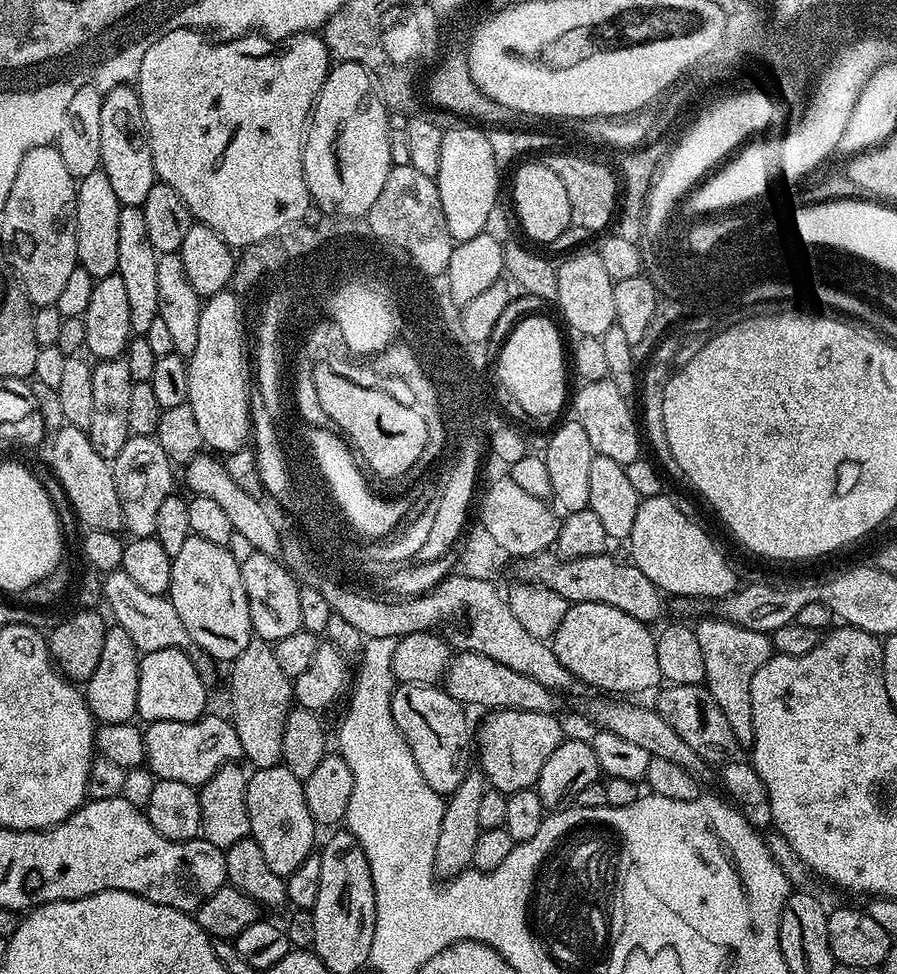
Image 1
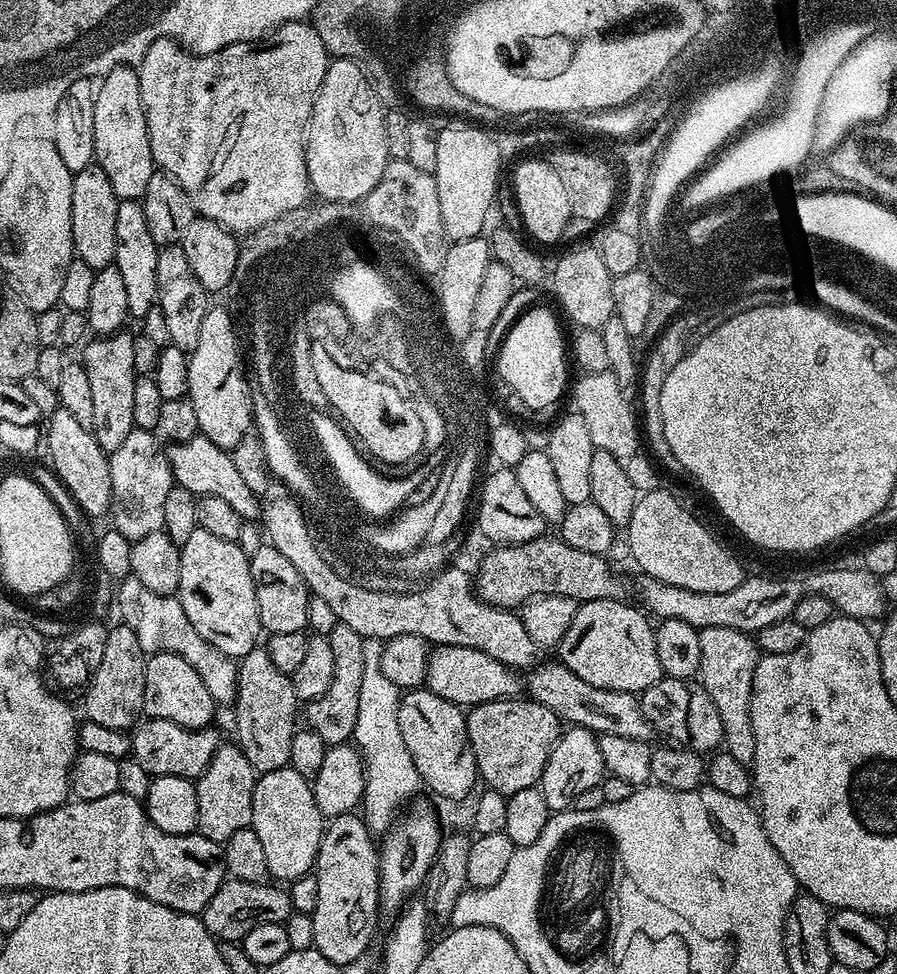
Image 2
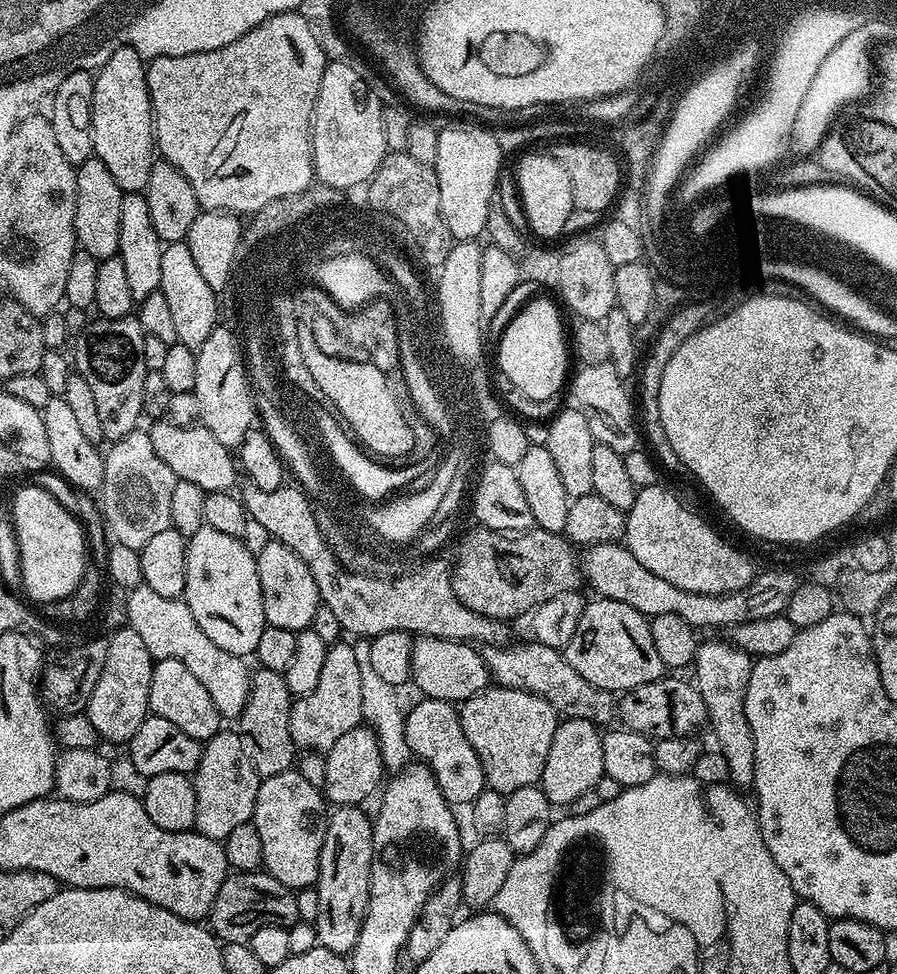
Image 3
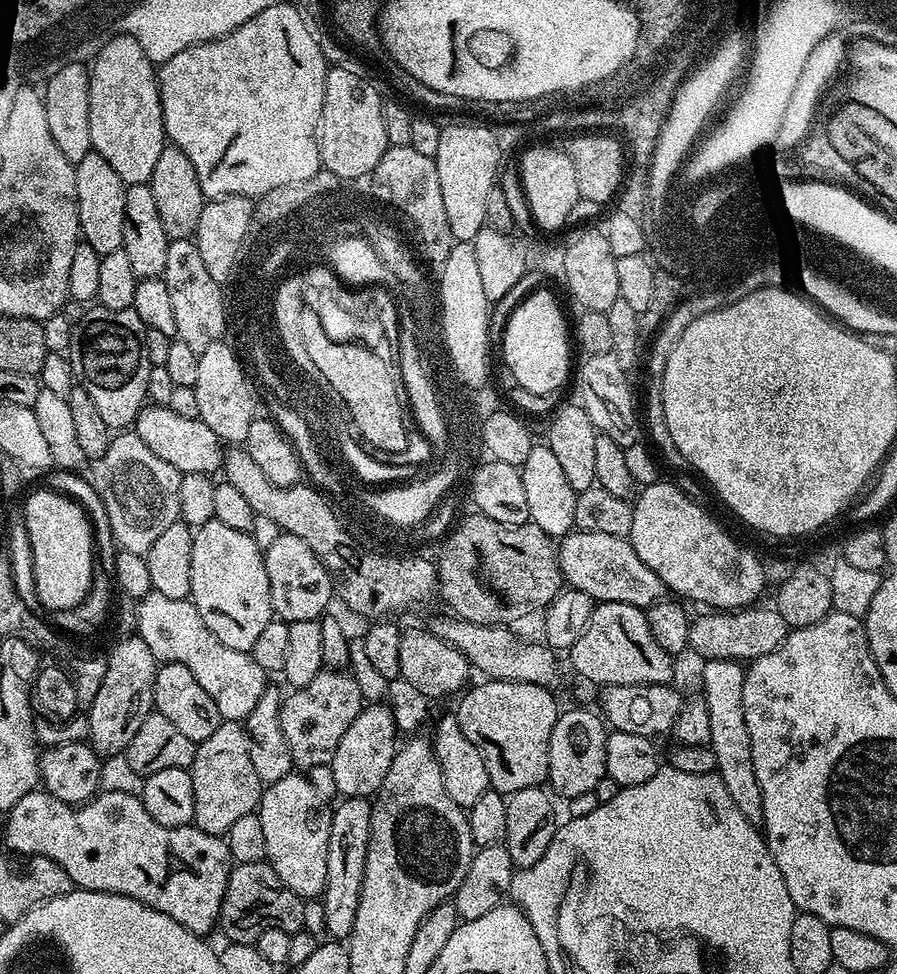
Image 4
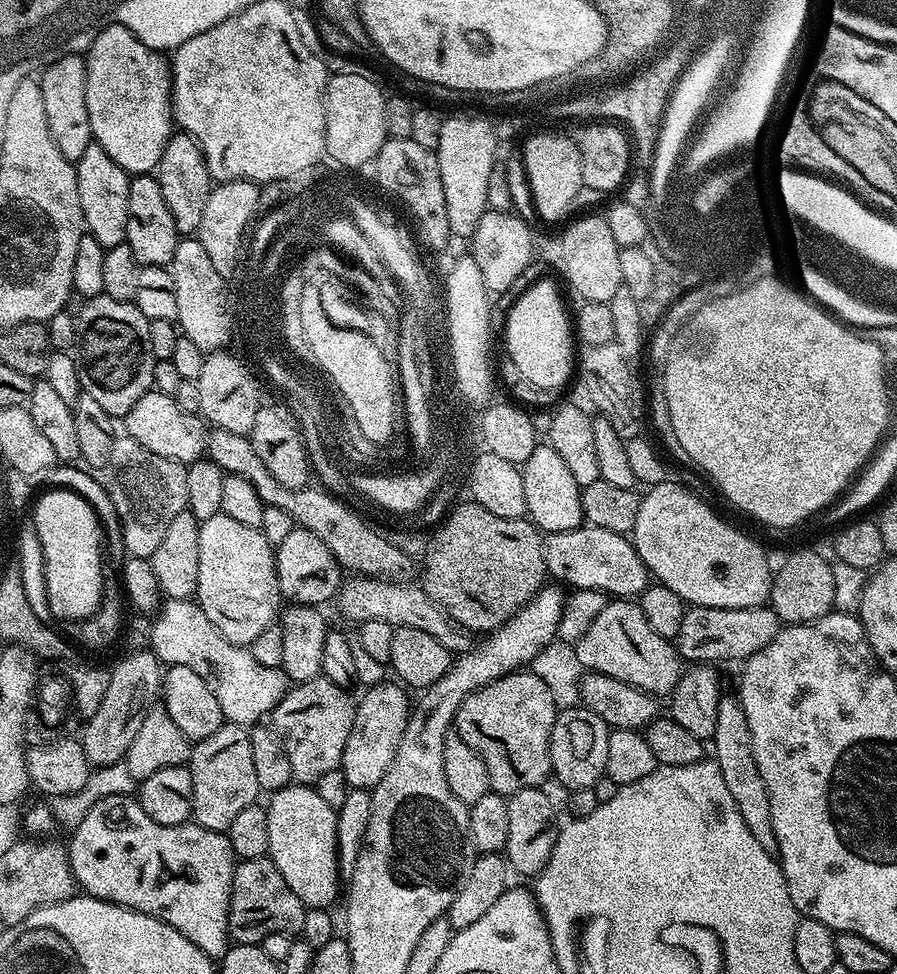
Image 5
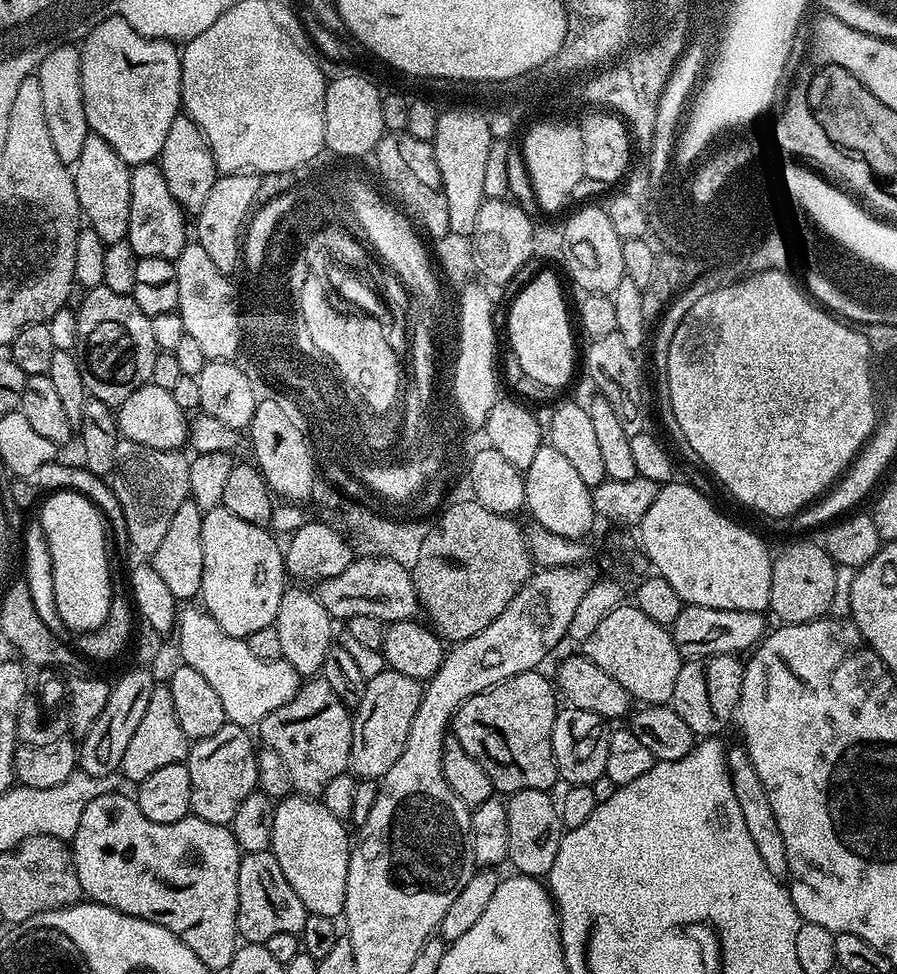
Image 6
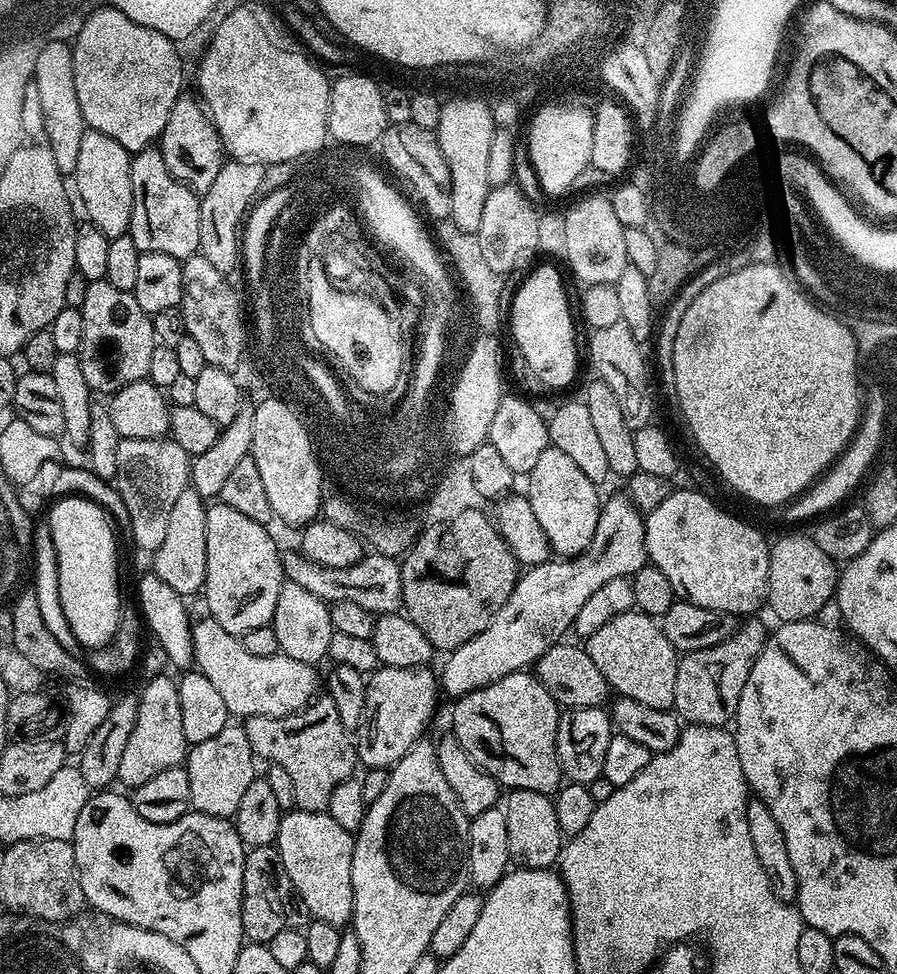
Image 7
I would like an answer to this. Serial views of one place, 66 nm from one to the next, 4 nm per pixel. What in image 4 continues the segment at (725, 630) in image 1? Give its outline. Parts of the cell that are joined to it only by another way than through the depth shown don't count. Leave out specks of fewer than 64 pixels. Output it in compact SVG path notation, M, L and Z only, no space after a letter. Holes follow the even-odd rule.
M704 660L704 673L700 680L704 683L702 699L710 714L710 747L716 759L716 775L722 778L726 788L757 788L758 774L754 774L754 754L750 750L750 730L746 730L746 710L742 706L742 686L744 685L745 665L739 660Z

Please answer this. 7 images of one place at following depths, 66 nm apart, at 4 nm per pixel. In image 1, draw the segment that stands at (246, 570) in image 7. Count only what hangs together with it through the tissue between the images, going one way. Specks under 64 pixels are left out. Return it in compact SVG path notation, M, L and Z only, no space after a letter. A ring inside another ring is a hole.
M188 536L182 550L172 558L167 597L174 610L178 610L178 618L182 618L182 626L186 626L193 645L217 662L235 660L254 638L240 562L223 544Z

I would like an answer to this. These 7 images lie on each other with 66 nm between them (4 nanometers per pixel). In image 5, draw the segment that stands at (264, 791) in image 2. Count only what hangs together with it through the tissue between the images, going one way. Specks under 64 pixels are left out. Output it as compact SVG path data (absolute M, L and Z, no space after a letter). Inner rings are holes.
M299 782L271 793L269 800L272 801L266 804L270 826L268 859L278 866L278 874L286 878L286 886L298 894L305 909L331 909L336 894L342 890L342 872L336 852L337 809L326 806L326 801L318 798L315 787Z

